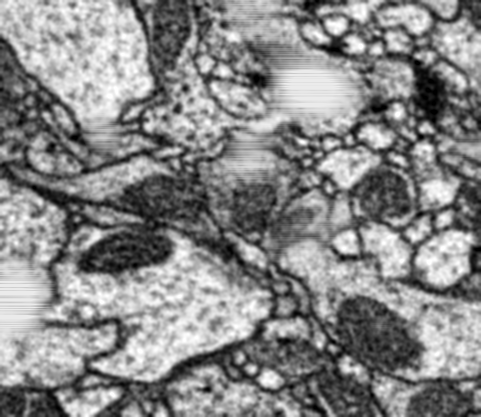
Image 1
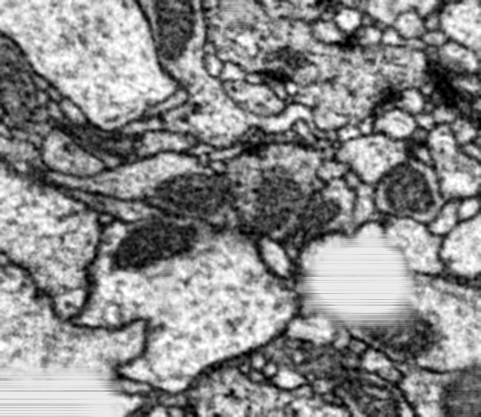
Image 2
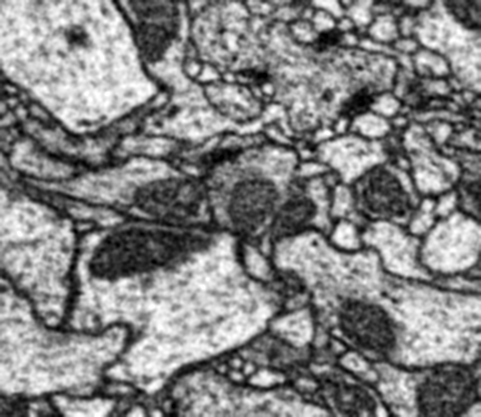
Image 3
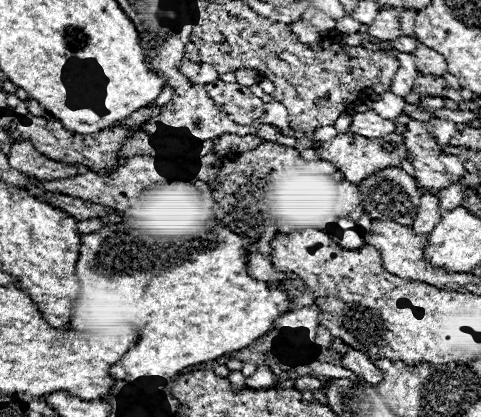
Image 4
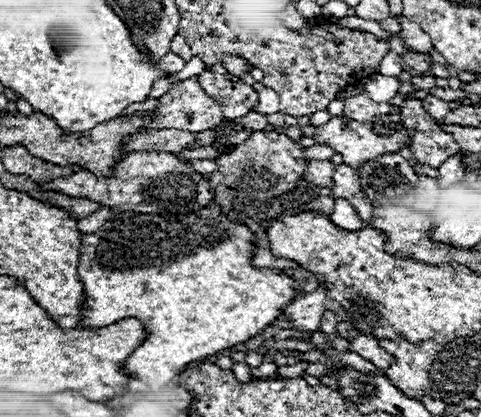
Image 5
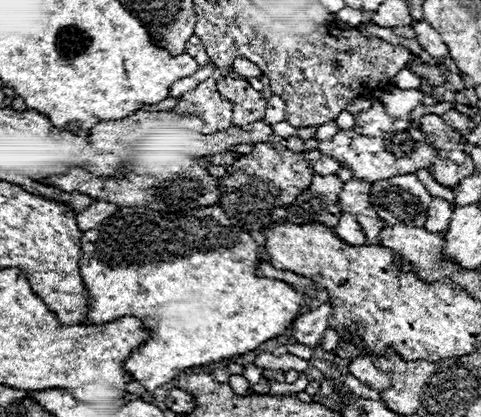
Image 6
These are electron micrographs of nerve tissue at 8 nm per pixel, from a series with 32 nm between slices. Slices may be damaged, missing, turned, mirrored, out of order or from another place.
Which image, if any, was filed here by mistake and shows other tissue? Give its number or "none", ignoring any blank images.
none

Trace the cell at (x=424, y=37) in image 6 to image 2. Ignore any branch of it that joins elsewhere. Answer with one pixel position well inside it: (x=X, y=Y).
(x=452, y=57)

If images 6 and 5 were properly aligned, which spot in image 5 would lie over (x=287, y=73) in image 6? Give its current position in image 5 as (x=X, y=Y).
(x=280, y=65)

